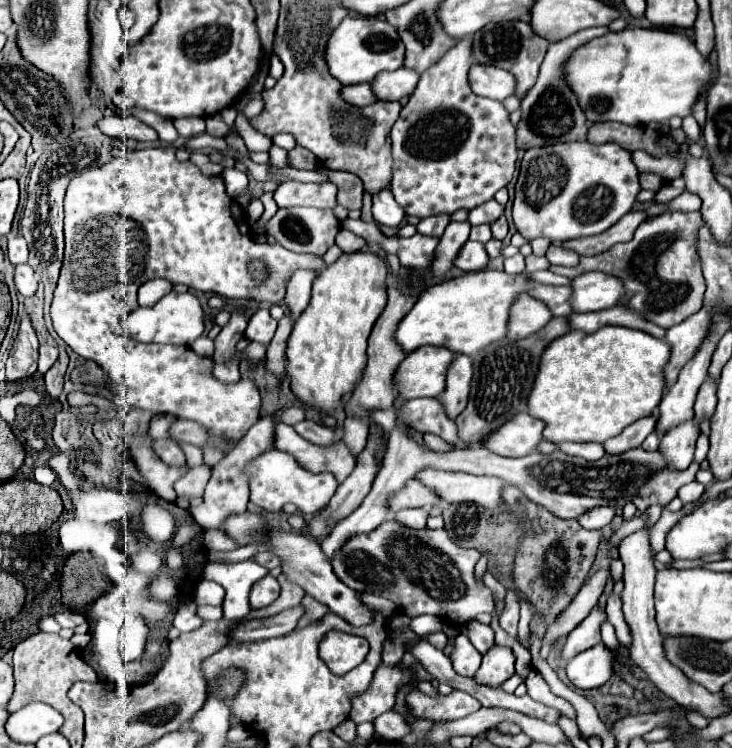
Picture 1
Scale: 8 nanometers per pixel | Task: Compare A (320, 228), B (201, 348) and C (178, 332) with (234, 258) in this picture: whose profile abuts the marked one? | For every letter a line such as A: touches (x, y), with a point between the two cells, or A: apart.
A: touches (298, 252)
B: touches (199, 355)
C: touches (149, 343)

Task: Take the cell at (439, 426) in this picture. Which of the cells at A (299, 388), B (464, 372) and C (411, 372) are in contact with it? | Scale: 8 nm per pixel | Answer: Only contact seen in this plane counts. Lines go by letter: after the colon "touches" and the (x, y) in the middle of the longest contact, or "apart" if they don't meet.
A: apart
B: touches (444, 410)
C: touches (420, 397)

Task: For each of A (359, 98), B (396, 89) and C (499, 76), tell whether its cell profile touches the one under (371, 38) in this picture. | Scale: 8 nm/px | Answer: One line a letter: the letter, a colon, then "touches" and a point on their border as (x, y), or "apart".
A: touches (356, 83)
B: touches (385, 70)
C: apart

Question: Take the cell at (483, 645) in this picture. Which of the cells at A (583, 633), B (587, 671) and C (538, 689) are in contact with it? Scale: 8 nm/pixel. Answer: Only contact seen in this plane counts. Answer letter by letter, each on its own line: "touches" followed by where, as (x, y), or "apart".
A: apart
B: apart
C: apart

